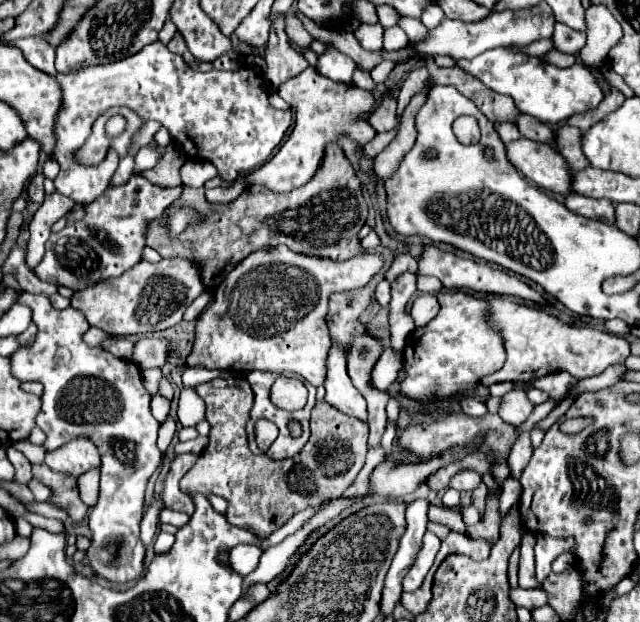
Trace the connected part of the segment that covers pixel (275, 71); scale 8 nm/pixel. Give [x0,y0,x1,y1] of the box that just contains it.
[266,16,308,90]

